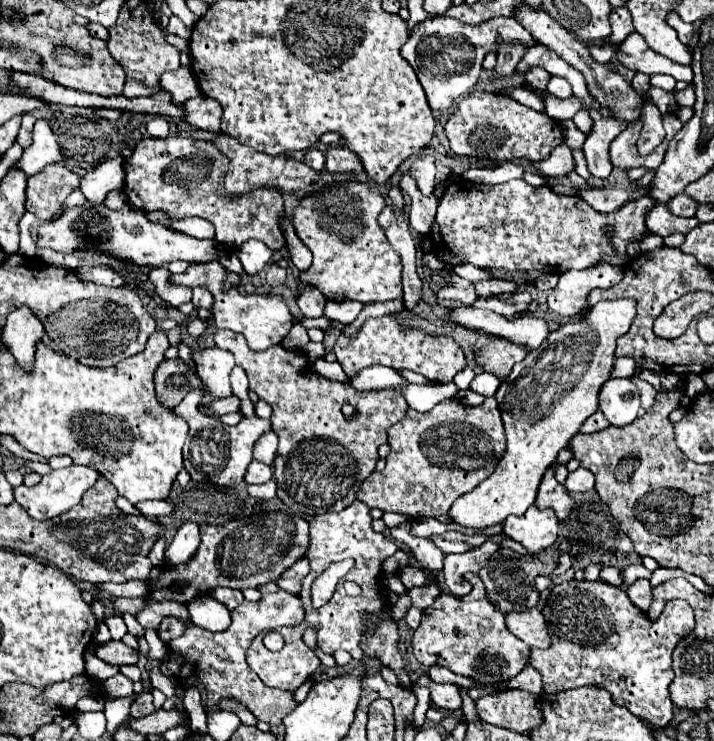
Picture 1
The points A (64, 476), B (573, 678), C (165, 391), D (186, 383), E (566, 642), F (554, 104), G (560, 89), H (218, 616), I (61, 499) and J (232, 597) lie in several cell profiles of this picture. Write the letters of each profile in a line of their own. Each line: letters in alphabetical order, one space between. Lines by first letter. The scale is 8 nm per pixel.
A I
B E
C D
F
G
H
J

